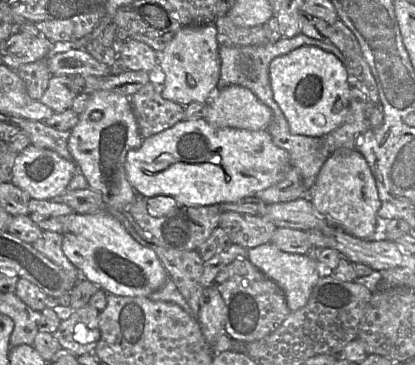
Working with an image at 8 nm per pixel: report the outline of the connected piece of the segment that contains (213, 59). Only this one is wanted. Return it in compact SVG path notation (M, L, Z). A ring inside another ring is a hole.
M211 24L182 26L168 46L159 53L158 68L164 75L162 96L183 107L192 103L208 103L217 91L220 79L220 44L217 40L217 28Z

